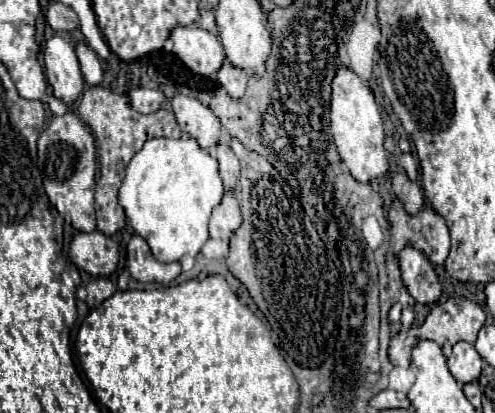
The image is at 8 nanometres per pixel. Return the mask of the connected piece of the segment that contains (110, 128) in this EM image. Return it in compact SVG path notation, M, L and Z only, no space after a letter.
M87 88L81 96L79 114L81 114L83 122L89 124L89 128L95 132L98 163L101 164L101 176L99 176L95 186L96 227L105 236L111 236L125 226L125 212L117 202L117 194L119 194L119 188L123 184L123 176L125 176L125 168L127 168L129 160L139 152L139 148L147 140L163 138L163 136L165 138L179 138L181 130L179 130L179 124L175 120L175 114L167 108L161 108L159 112L147 114L147 116L139 114L131 108L125 108L125 110L121 110L121 108L117 108L117 110L91 108L91 88Z

